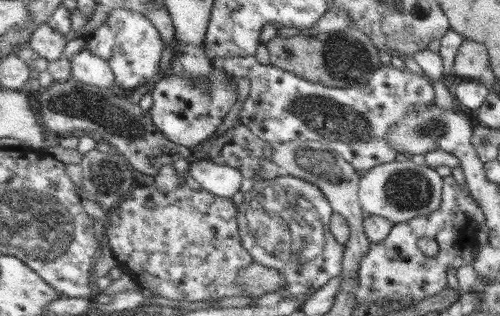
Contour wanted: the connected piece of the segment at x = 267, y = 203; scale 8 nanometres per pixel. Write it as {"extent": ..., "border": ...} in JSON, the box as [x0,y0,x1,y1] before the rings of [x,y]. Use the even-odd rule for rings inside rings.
{"extent":[240,174,345,298],"border":[[[288,174],[274,179],[255,181],[252,190],[243,193],[240,218],[244,218],[246,251],[252,256],[254,262],[276,268],[284,274],[286,277],[284,298],[308,293],[312,295],[328,280],[341,275],[345,245],[340,245],[329,231],[332,212],[330,203],[316,184]]]}

